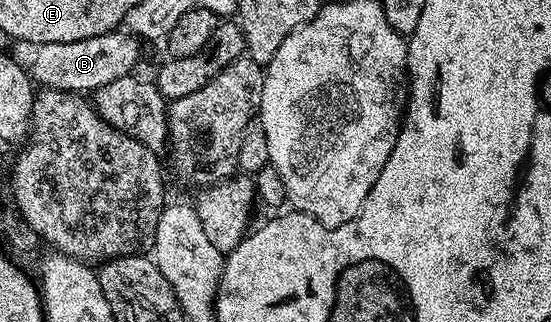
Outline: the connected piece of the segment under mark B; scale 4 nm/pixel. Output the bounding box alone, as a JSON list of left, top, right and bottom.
[26,29,141,95]

